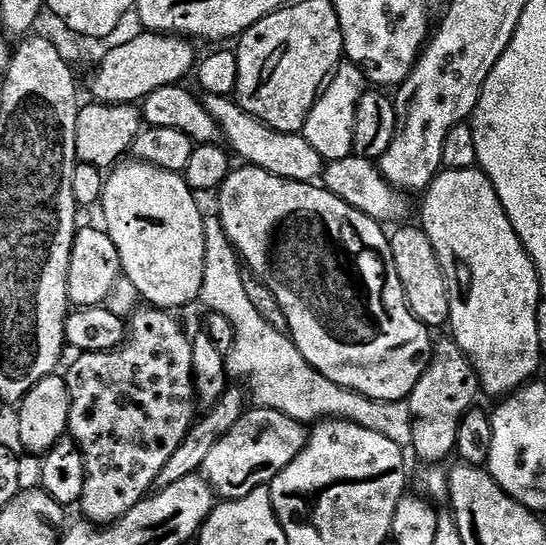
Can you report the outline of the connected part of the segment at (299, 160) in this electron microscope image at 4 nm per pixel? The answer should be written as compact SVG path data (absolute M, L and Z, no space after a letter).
M212 98L206 104L207 113L216 121L222 133L223 143L230 149L233 157L241 156L245 165L261 168L283 180L293 180L299 184L310 184L321 179L325 160L306 142L302 134L279 132L268 128L260 120L255 120L239 104L228 98Z

